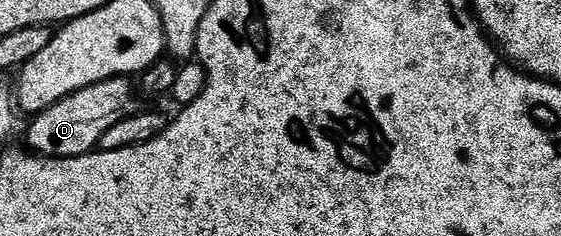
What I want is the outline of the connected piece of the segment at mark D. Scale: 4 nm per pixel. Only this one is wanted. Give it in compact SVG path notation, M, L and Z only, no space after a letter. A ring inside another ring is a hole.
M115 77L90 87L82 87L82 91L66 95L66 99L31 118L27 148L42 157L84 157L99 146L102 135L106 135L114 123L133 117L138 112L136 101L137 90L127 77Z

